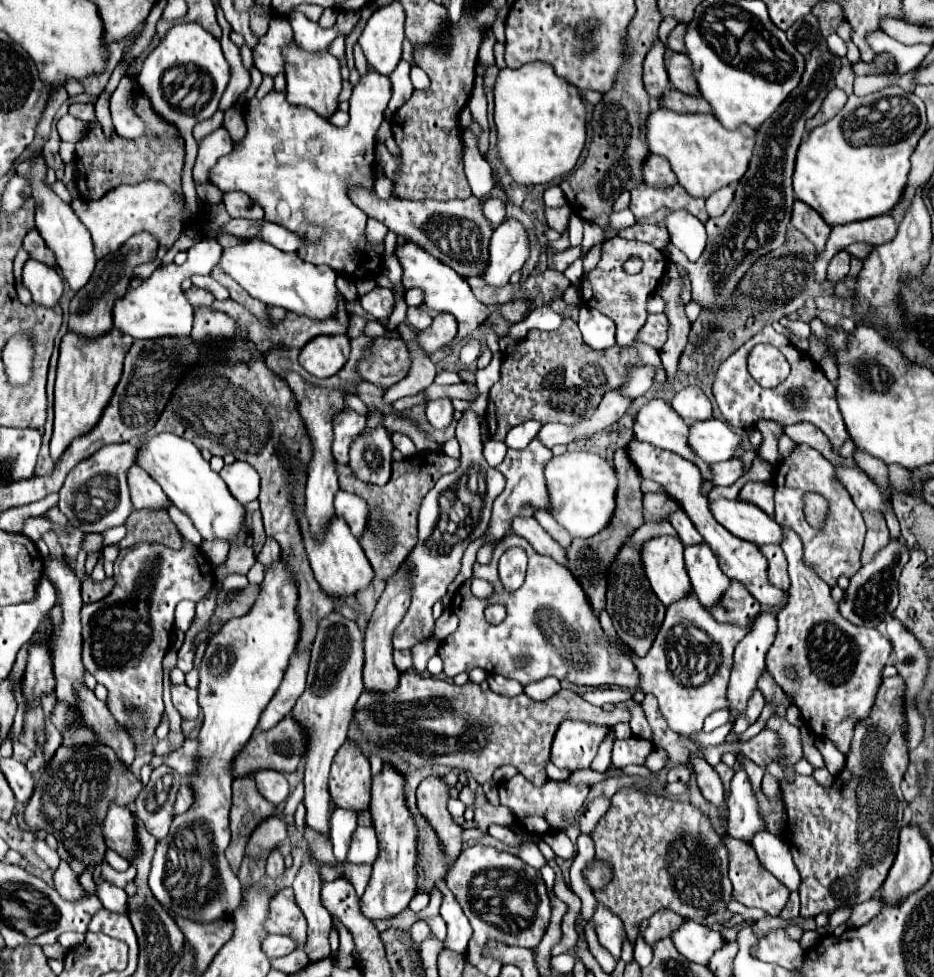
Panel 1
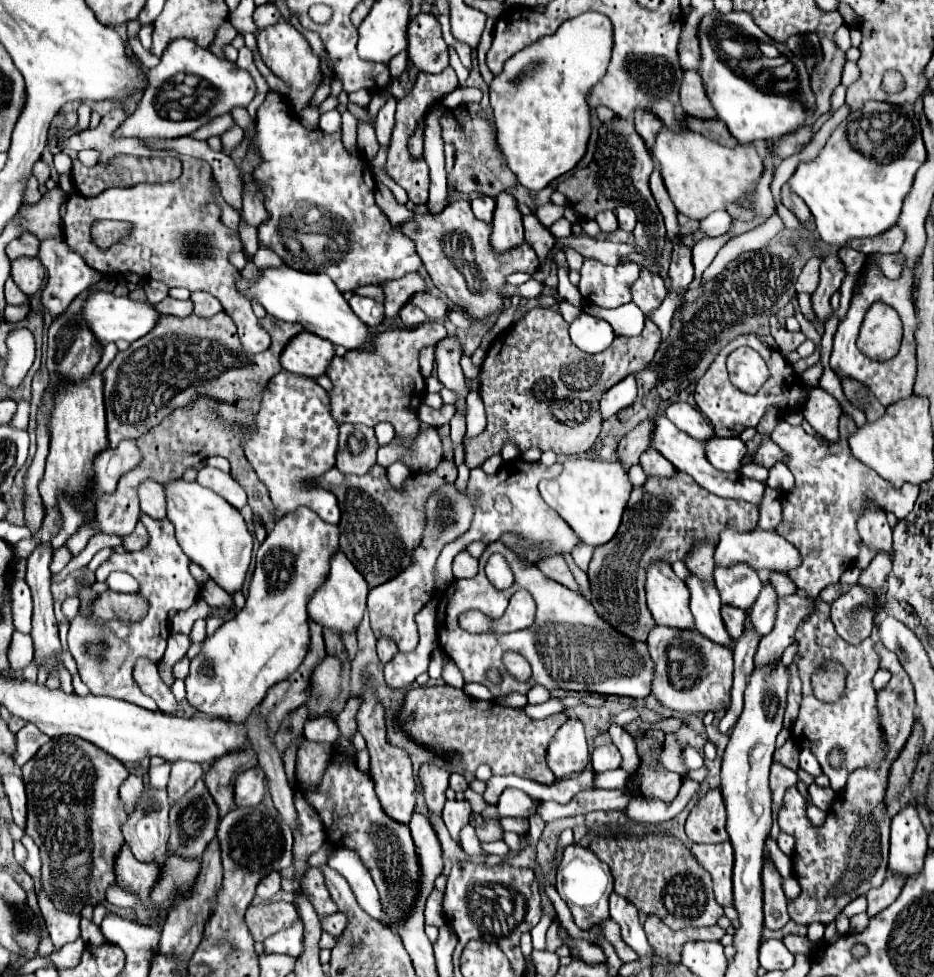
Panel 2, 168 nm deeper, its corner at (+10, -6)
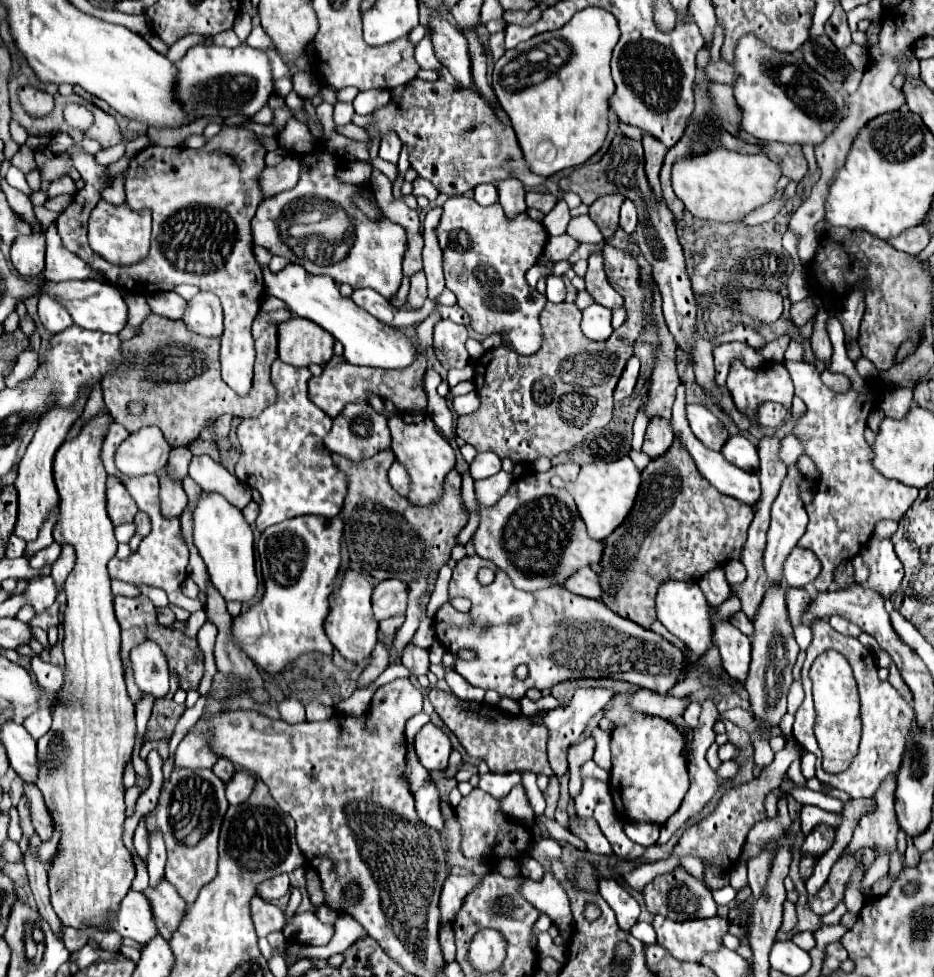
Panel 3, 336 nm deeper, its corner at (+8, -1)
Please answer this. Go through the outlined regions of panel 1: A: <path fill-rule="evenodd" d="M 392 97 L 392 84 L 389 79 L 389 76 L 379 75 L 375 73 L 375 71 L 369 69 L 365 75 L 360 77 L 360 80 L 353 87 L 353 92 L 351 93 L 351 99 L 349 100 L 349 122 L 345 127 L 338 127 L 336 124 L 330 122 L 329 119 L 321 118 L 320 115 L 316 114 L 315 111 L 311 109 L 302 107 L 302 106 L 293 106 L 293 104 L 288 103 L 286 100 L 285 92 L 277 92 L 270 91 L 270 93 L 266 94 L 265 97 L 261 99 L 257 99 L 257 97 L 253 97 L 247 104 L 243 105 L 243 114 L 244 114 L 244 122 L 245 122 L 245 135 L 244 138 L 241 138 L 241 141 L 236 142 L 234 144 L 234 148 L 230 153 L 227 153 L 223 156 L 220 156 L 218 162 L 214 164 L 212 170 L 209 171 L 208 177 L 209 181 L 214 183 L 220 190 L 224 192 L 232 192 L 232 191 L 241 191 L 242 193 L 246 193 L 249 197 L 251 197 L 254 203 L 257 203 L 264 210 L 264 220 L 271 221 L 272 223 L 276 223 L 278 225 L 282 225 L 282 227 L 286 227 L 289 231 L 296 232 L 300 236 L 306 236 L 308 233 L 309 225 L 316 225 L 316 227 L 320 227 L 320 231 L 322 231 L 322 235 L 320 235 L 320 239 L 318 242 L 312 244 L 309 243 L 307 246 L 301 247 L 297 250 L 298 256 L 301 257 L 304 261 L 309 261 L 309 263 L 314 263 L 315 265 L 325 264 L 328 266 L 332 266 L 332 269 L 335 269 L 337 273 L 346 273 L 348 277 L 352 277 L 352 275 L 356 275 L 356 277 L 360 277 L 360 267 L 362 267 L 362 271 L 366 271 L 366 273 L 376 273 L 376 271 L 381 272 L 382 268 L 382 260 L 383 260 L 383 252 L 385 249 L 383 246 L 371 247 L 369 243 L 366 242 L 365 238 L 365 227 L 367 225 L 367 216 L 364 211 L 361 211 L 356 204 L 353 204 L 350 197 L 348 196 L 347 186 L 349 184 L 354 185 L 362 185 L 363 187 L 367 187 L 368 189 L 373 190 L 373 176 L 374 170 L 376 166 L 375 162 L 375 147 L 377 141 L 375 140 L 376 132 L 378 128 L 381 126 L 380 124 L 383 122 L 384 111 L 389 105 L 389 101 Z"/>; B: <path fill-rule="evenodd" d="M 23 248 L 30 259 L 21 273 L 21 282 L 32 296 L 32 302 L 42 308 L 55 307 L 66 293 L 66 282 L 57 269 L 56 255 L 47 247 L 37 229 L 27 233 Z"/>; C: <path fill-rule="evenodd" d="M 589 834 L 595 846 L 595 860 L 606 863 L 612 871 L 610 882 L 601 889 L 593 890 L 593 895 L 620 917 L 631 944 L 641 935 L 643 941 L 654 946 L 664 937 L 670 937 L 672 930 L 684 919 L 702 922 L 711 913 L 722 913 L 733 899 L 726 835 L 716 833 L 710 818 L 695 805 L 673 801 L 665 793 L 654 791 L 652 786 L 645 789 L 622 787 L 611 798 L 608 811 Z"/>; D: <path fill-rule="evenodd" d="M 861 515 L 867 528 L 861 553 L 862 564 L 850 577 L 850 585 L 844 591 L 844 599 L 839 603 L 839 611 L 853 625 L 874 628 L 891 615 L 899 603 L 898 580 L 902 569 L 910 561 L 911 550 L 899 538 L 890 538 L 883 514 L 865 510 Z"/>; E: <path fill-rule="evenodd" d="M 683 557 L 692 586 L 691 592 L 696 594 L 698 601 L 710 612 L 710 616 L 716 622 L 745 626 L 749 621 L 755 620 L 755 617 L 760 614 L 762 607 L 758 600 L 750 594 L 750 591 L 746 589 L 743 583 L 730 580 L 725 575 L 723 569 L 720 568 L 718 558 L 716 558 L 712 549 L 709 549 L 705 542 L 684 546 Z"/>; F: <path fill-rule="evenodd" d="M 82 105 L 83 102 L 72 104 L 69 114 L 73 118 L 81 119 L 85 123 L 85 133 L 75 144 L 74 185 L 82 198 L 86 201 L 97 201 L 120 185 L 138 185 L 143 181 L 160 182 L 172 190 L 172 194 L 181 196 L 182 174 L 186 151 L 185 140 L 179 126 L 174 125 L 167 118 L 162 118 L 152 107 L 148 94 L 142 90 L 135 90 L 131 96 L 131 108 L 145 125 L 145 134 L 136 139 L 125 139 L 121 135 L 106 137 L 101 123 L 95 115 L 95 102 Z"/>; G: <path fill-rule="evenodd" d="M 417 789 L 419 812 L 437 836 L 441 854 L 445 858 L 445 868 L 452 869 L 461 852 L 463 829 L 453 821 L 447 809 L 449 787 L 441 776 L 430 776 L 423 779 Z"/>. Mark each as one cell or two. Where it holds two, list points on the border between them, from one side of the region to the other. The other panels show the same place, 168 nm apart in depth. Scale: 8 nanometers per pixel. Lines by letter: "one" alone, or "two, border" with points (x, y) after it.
A: one
B: two, border (30, 258), (35, 258), (56, 268)
C: two, border (684, 918), (668, 908), (659, 908), (643, 924), (640, 934)
D: two, border (889, 537), (885, 545), (868, 561), (862, 563)
E: two, border (731, 580), (719, 599), (706, 609)
F: one
G: one

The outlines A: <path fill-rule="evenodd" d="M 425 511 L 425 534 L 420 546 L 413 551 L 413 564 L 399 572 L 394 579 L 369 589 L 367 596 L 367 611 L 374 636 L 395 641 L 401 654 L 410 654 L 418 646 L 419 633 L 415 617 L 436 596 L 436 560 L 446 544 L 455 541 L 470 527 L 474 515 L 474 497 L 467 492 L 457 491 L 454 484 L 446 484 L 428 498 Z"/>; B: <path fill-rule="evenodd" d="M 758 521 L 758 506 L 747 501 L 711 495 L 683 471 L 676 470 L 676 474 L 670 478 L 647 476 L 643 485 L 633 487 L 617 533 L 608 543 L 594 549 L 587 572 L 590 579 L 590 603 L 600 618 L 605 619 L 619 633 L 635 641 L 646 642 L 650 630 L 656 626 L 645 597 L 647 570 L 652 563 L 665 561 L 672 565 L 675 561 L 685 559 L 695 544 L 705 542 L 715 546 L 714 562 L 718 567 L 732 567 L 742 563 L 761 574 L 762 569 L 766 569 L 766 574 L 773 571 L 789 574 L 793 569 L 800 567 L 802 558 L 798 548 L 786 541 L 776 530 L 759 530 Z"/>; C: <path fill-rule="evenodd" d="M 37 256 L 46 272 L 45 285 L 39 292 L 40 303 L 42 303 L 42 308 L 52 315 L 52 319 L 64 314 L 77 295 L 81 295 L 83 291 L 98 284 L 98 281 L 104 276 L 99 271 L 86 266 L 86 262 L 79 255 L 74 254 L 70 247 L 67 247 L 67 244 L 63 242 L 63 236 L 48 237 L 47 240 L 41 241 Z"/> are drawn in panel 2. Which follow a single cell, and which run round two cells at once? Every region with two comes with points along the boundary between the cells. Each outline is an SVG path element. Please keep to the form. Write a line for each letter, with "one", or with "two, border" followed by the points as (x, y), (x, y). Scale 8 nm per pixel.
A: one
B: two, border (756, 528), (749, 531), (737, 531), (727, 527), (719, 535), (716, 546)
C: one

